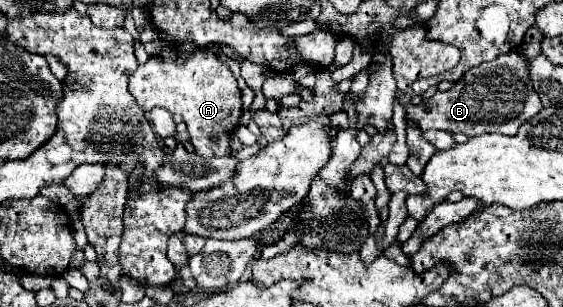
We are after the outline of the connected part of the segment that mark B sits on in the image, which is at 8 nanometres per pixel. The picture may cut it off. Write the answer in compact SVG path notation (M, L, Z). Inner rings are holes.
M508 52L492 62L482 62L470 68L448 92L436 92L428 102L418 106L406 106L406 118L416 120L422 130L446 130L464 132L466 136L478 136L486 132L516 134L518 126L528 122L542 110L542 102L530 86L528 62L518 52Z

